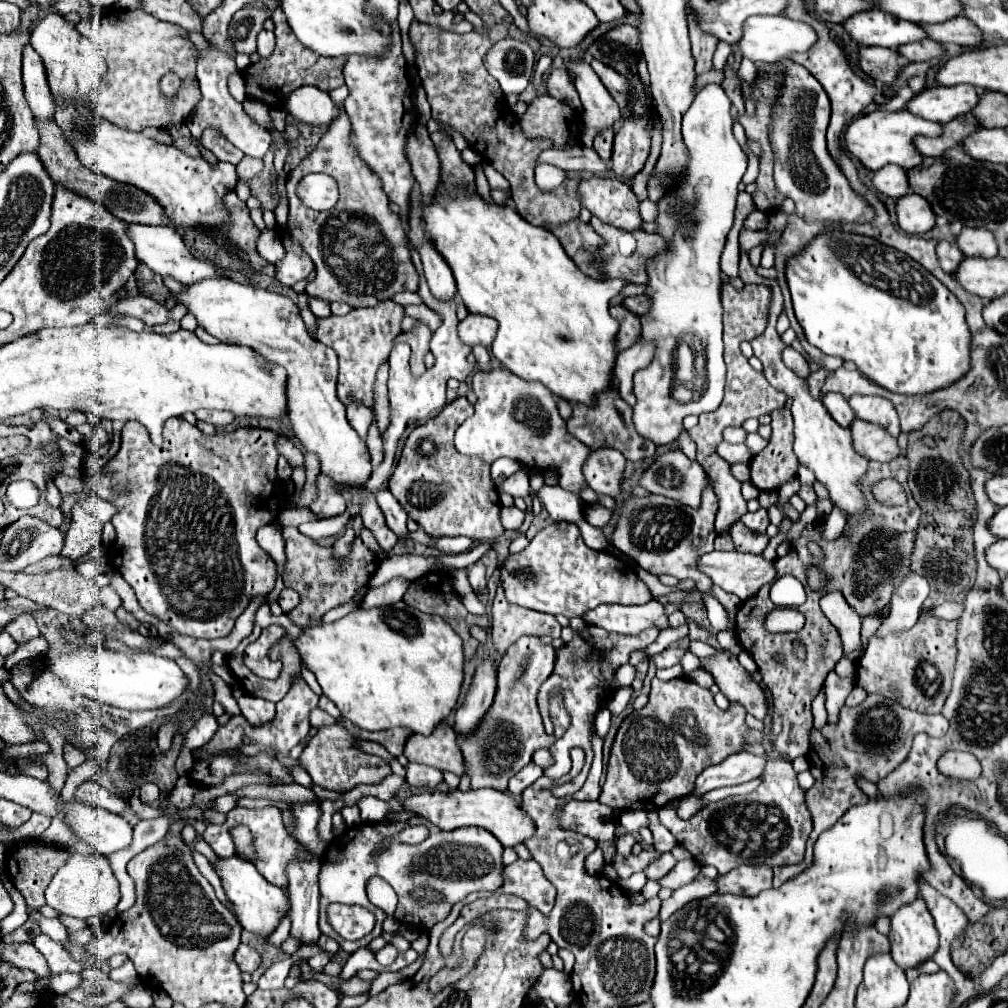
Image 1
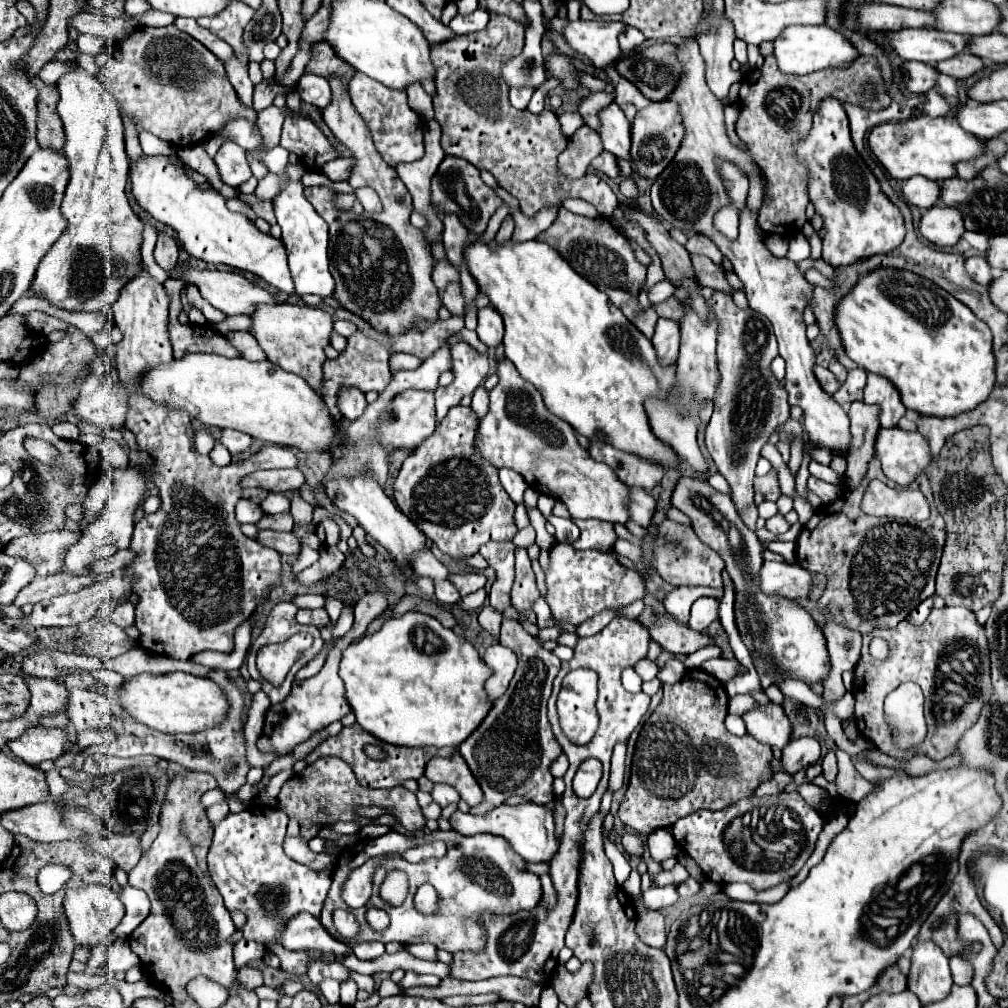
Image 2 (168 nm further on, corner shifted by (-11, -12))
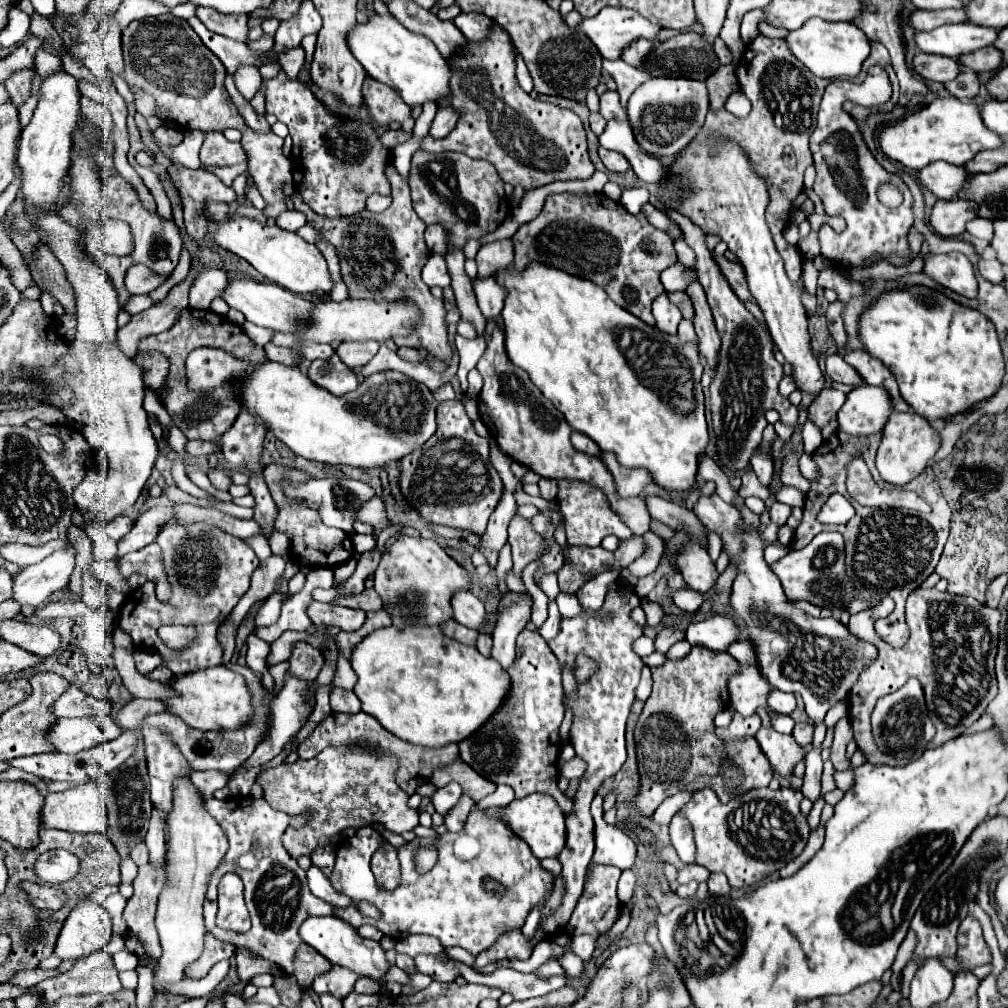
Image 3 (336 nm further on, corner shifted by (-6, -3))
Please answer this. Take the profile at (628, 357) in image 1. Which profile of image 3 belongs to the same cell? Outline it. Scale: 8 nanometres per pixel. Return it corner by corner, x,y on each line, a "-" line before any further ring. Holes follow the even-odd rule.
662,293
656,299
656,303
652,303
652,315
656,319
656,329
660,329
668,335
676,335
678,323
682,321
682,315
680,315
680,309
668,301
666,293

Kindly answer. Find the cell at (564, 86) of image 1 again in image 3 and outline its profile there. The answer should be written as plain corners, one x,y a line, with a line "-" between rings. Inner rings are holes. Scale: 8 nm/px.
604,91
600,95
600,115
604,119
626,119
626,111
620,107
616,91

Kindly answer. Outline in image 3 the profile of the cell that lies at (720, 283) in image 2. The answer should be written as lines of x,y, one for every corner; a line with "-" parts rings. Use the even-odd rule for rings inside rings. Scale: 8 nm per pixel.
712,253
712,257
714,257
714,261
718,263
718,267
720,267
722,275
726,277
726,281
730,283
732,291
734,291
742,301
746,301
746,299
752,301
752,297
748,295
748,287
746,287
746,283
744,283
744,271
740,271
740,265
738,265
738,263
730,263
726,257
720,257
720,255
716,255
716,253

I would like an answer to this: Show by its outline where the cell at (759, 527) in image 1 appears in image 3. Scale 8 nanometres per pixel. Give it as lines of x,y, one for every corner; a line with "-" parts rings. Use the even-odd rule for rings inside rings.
776,501
776,503
768,509
768,513
770,513
770,519
772,519
776,525
784,525
784,523
788,521
788,517
790,517
790,507

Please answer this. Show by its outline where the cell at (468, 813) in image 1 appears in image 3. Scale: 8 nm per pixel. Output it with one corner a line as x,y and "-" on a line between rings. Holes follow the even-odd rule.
532,793
524,799
514,799
506,807
490,807
486,809
486,815
500,819
516,837
528,843
530,851
538,859
556,857
560,853
560,847
564,847
564,813
550,795

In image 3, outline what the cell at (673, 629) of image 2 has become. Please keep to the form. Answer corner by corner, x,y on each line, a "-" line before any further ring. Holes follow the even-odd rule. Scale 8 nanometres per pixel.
724,615
708,617
704,621
694,621
686,627
686,641
690,645
708,647
712,651
724,651
728,643
734,643
738,637
738,627
732,619

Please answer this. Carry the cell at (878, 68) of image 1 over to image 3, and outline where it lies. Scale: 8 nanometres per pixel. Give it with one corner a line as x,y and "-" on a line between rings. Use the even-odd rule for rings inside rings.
916,55
912,61
914,71
928,81
938,81
946,83
952,81
960,73
960,63
956,59
948,59
942,55

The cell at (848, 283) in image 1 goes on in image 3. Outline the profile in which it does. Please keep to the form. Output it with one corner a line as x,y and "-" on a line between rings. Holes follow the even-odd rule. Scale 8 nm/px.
912,285
912,289
884,291
862,311
858,337
872,357
890,367
904,401
924,419
946,419
964,413
970,405
992,397
1000,389
1004,359
994,325
980,311
964,307
936,289

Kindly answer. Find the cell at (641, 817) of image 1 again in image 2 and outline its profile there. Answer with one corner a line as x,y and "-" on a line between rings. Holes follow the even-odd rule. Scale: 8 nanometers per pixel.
659,828
647,836
647,846
649,846
649,852
655,862
675,858
681,852
681,846
677,844
677,840
673,840
673,836
663,828

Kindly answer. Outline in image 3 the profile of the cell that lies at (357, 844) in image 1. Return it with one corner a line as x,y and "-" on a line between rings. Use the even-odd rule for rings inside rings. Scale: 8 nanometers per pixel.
472,811
460,833
446,831
440,837
430,839
430,845
436,845
440,857
434,869
426,875
416,873
414,851
418,845
426,845
428,839
414,839
406,843
398,849
402,883
392,893
376,889
376,881
370,871
370,859
376,853
376,843
382,843
384,839
376,829
360,827
352,839
346,839
336,847
336,863
330,883
338,893
348,895
352,905
346,909
334,907
334,915
352,927
360,927
366,923
366,917
358,913
356,903
366,899
382,911
382,919
376,921
376,927
384,935
400,939
404,935
424,933
438,937
444,947
458,945
468,953
478,955
488,949
506,927
522,927
530,909
544,897
554,881
554,877
540,867
540,861
532,855
530,847
502,825
504,823
498,819
486,817
484,811
-
462,833
478,841
472,859
460,859
454,853
454,843

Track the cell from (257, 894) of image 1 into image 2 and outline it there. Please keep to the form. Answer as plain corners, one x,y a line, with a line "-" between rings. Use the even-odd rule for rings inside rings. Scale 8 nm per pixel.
297,914
283,928
283,946
287,950
317,950
321,954
333,954
345,958
353,954
353,948
325,932
325,926
311,914

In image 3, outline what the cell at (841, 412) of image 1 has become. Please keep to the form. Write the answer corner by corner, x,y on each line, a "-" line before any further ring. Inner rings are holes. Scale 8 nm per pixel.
860,385
846,395
846,403
838,411
838,429
852,437
874,435
882,431
890,415
892,401
884,387

